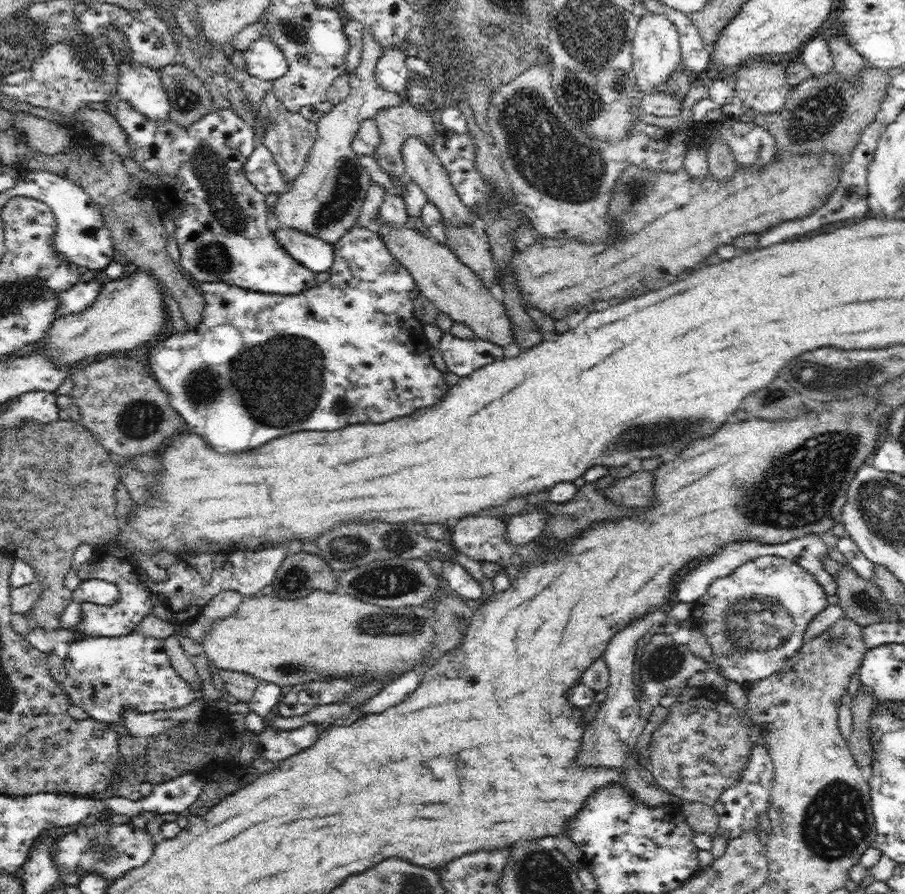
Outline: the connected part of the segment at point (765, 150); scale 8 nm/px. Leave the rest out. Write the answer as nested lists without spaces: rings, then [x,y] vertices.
[[[726,117],[723,120],[721,129],[717,132],[721,134],[721,139],[730,147],[732,154],[734,155],[735,161],[740,166],[768,166],[772,160],[774,160],[774,154],[776,154],[776,146],[774,146],[774,137],[760,125],[756,124],[755,121],[742,122],[735,118]]]

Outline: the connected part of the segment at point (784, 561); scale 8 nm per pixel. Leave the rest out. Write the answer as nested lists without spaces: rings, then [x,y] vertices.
[[[764,555],[741,564],[729,576],[712,582],[706,594],[692,603],[692,628],[700,629],[712,648],[713,661],[723,670],[723,676],[740,685],[768,678],[779,671],[803,645],[803,636],[810,621],[828,606],[828,598],[816,578],[789,558]]]

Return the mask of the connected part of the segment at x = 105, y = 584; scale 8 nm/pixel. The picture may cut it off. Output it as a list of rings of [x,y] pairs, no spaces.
[[[92,577],[82,580],[82,584],[72,590],[72,601],[82,603],[94,603],[97,605],[110,606],[119,599],[119,587],[112,581],[100,580]]]

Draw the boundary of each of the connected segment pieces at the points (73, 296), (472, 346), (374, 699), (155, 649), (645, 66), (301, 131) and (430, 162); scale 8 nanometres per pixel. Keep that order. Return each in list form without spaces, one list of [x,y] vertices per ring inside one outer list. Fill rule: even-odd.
[[[93,278],[87,283],[78,281],[68,292],[62,292],[56,318],[58,315],[78,315],[92,307],[102,292],[102,285],[102,281]]]
[[[451,332],[444,333],[437,346],[448,366],[448,371],[459,378],[469,376],[496,360],[502,360],[509,353],[499,344],[477,338],[461,340],[455,338]]]
[[[414,670],[405,672],[364,701],[359,708],[361,714],[384,712],[387,708],[404,702],[404,698],[418,688],[421,680],[422,678]]]
[[[134,628],[126,636],[99,636],[87,640],[75,640],[69,646],[64,659],[66,678],[60,683],[62,691],[76,706],[83,708],[90,717],[106,724],[122,724],[123,714],[128,709],[142,713],[182,708],[194,702],[195,692],[188,680],[182,678],[171,664],[167,642],[144,635]]]
[[[648,11],[638,19],[635,37],[631,44],[631,55],[633,75],[642,96],[653,94],[656,84],[666,82],[668,76],[682,63],[681,47],[677,28],[663,14]]]
[[[268,90],[265,94],[261,101],[263,111],[268,117],[269,125],[263,136],[263,144],[273,154],[286,184],[291,184],[307,163],[307,156],[317,137],[317,123],[302,117],[299,112],[290,112],[280,103],[280,100],[277,100],[271,90]]]
[[[408,138],[402,144],[402,158],[407,172],[407,179],[411,179],[426,193],[427,199],[432,201],[442,213],[443,218],[451,220],[453,224],[479,224],[478,218],[462,202],[456,189],[450,183],[450,177],[435,152],[420,138]]]

